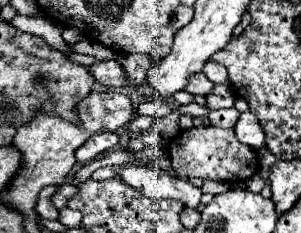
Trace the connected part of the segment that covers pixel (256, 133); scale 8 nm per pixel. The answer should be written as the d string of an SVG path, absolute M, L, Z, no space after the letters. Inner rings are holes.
M248 110L248 112L242 112L236 126L234 126L234 132L238 136L238 140L242 144L248 144L250 148L256 148L260 150L264 146L264 130L260 126L260 122L256 120L256 116Z

